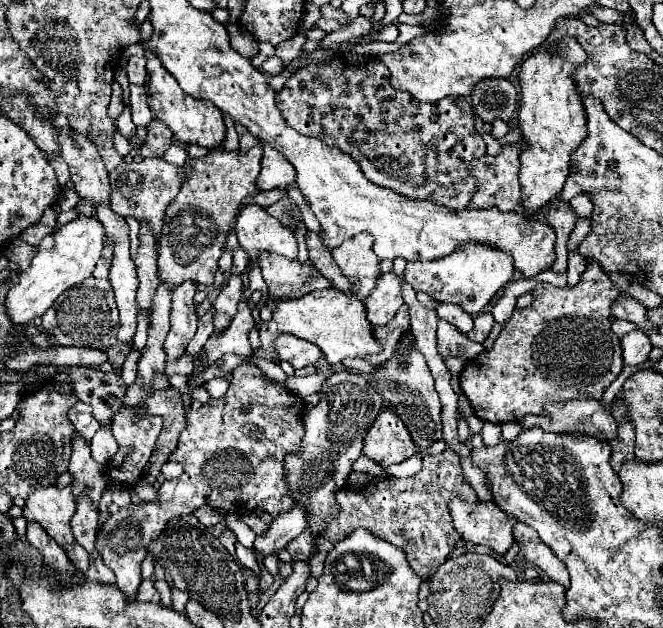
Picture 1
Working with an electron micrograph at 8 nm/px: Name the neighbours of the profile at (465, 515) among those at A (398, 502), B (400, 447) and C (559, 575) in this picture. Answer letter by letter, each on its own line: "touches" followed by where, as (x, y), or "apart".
A: touches (451, 517)
B: apart
C: touches (512, 531)

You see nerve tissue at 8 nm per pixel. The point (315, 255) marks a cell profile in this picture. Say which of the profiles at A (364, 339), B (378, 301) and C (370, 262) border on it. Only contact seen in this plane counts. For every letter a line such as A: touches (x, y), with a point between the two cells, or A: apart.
A: touches (339, 290)
B: apart
C: touches (340, 270)

